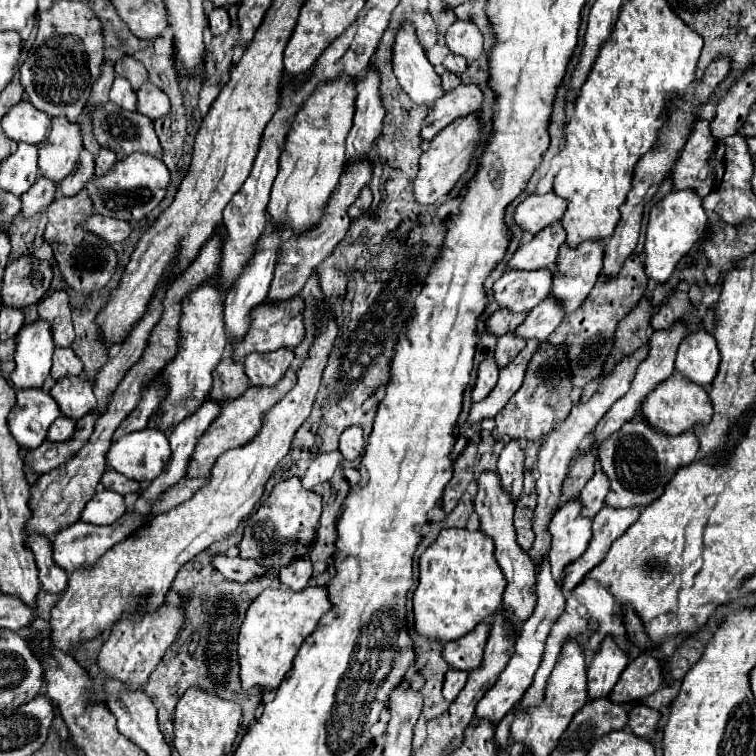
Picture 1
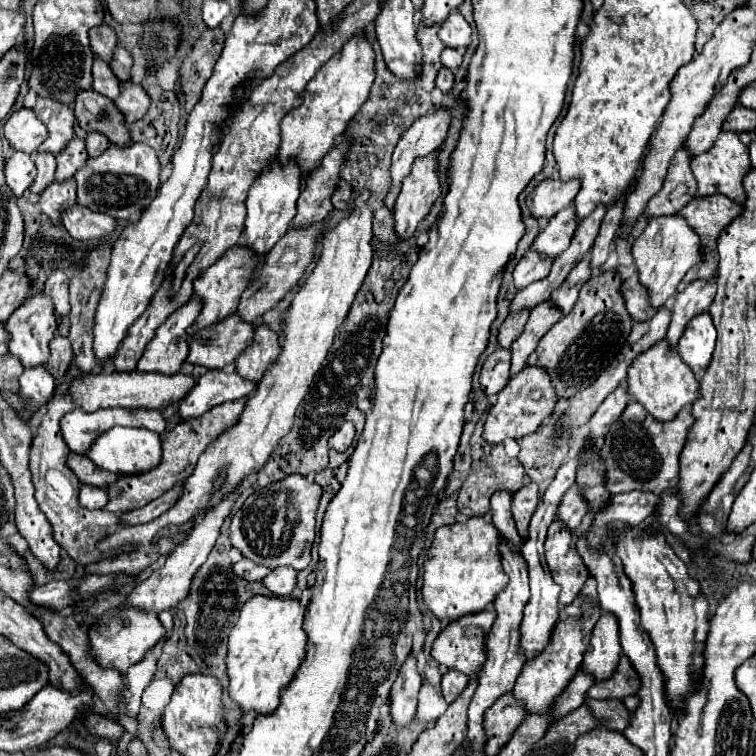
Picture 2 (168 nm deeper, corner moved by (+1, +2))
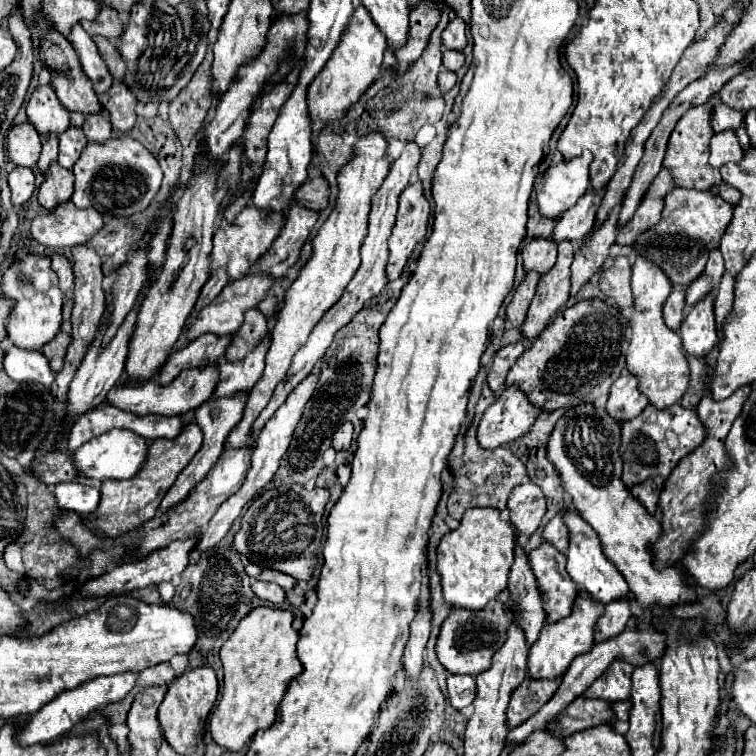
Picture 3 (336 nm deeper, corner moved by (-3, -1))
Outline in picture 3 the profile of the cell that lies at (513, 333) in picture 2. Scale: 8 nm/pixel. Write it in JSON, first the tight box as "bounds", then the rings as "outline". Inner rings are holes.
{"bounds":[506,272,538,326],"outline":[[[526,272],[520,286],[514,290],[514,296],[506,308],[506,322],[508,326],[520,326],[526,318],[526,310],[534,298],[534,290],[538,286],[538,274],[536,272]]]}

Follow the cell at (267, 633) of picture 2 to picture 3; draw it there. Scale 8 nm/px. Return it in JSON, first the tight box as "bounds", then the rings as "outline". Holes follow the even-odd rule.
{"bounds":[210,606,302,752],"outline":[[[268,606],[256,608],[238,624],[234,634],[220,648],[224,692],[210,716],[210,736],[218,746],[238,752],[252,740],[256,730],[270,728],[274,724],[286,686],[302,670],[296,656],[298,632],[292,628],[292,620],[294,616],[288,610]]]}

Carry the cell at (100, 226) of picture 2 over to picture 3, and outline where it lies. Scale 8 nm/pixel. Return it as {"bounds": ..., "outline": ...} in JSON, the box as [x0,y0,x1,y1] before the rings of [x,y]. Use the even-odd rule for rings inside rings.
{"bounds":[32,200,102,250],"outline":[[[70,200],[56,206],[52,212],[32,220],[32,238],[52,250],[72,248],[88,242],[100,228],[102,218],[94,208],[76,208]]]}

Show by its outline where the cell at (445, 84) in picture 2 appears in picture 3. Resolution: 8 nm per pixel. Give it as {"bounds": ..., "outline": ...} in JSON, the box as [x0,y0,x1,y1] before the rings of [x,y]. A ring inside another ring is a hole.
{"bounds":[438,70,456,92],"outline":[[[442,70],[438,76],[438,86],[442,92],[448,92],[456,84],[456,74],[450,70]]]}

